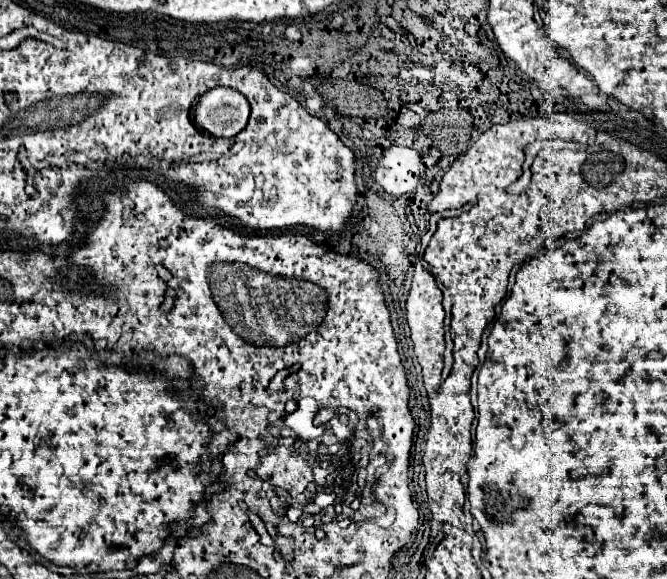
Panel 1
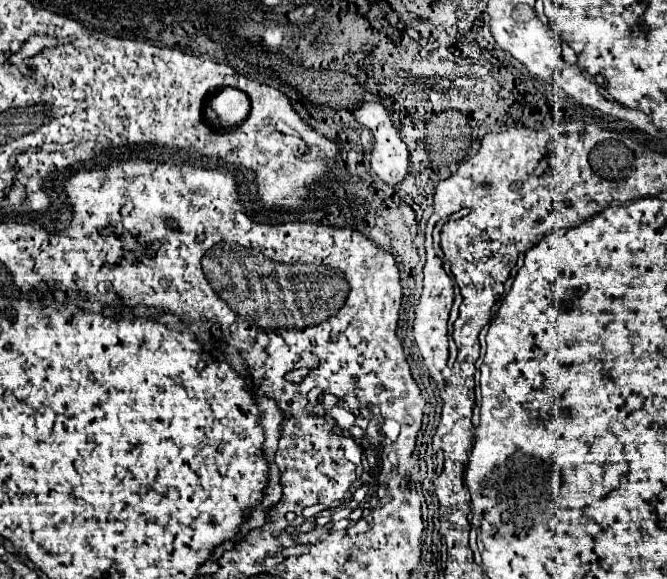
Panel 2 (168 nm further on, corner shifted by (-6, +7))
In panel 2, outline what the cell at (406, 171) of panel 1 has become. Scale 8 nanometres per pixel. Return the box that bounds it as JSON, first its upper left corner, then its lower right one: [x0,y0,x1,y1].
[355,101,409,185]

